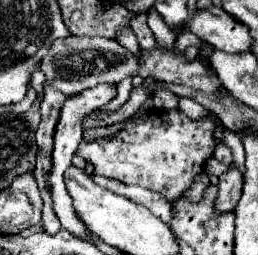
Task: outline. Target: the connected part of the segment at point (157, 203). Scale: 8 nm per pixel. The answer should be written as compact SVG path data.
M90 176L96 184L104 186L106 190L112 190L112 192L118 192L130 200L134 200L136 204L142 204L146 206L154 216L166 220L171 229L171 214L172 204L170 200L166 200L162 194L158 192L152 192L152 190L146 190L142 186L132 186L132 184L124 184L124 182L118 182L118 180L110 180L110 178L102 178L102 176Z

